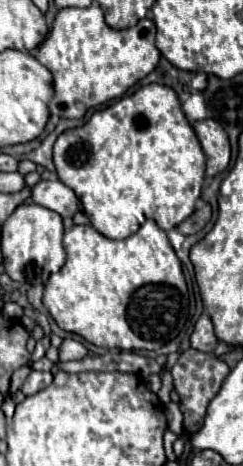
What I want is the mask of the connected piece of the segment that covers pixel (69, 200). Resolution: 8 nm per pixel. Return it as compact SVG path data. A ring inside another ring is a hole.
M39 181L33 187L33 203L57 211L61 217L73 217L79 211L79 199L61 181Z

